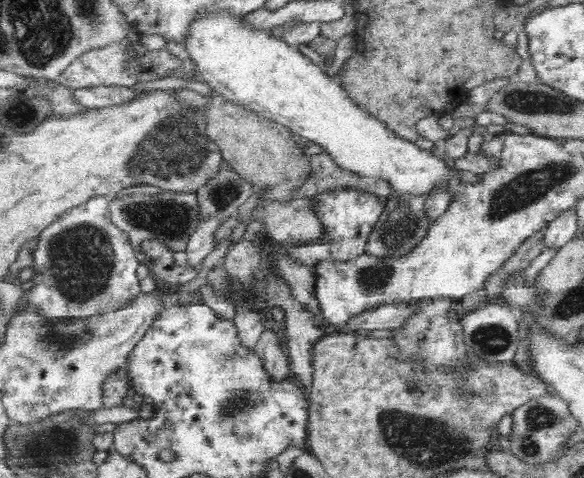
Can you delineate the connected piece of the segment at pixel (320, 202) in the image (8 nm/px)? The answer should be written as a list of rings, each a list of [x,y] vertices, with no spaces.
[[[335,190],[331,193],[315,195],[315,197],[309,196],[309,198],[317,200],[315,203],[317,204],[317,214],[323,220],[325,237],[309,243],[306,247],[287,248],[285,252],[289,252],[297,262],[305,262],[311,266],[329,258],[334,260],[355,259],[361,252],[365,252],[369,235],[384,210],[384,205],[376,195],[357,190]]]

